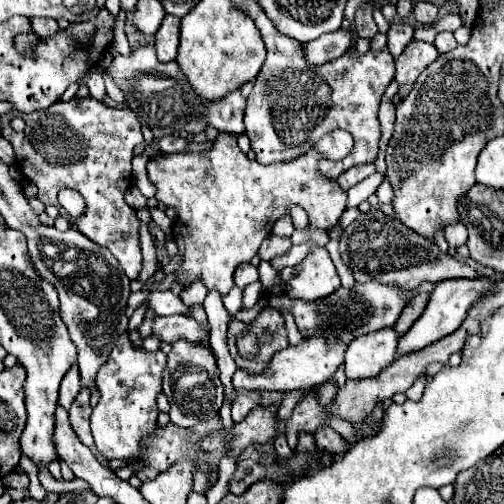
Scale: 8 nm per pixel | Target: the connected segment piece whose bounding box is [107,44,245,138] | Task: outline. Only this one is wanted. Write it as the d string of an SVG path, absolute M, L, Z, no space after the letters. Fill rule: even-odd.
M143 44L137 50L133 50L129 56L117 56L107 70L115 84L123 90L125 102L139 114L141 124L149 126L153 136L165 136L173 132L185 132L189 136L203 134L207 126L213 126L217 130L225 130L231 134L243 134L243 110L245 110L245 98L241 92L229 92L225 100L217 100L209 104L209 100L201 100L187 76L183 76L179 64L173 62L159 62L155 56L155 48L151 44ZM159 98L161 98L161 112L159 112ZM161 120L161 122L159 122Z

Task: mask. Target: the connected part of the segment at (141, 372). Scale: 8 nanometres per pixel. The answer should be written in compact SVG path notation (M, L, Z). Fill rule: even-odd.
M121 334L111 350L111 356L97 373L99 402L92 409L90 427L97 450L107 458L135 458L139 456L145 438L157 426L157 396L161 394L161 372L167 356L163 350L147 352L135 348L129 334Z

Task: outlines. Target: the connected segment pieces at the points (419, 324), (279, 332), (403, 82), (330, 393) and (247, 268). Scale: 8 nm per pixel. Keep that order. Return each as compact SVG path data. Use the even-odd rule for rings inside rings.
M457 278L457 280L443 280L443 282L437 282L433 292L431 292L431 298L427 302L427 308L423 310L423 314L419 316L419 320L409 328L409 332L405 336L399 338L399 346L397 346L397 358L401 356L407 356L411 352L419 352L423 350L425 346L449 336L451 332L455 332L461 322L465 320L469 308L479 300L483 298L489 290L493 290L493 280L489 278L475 278L475 280L467 280L467 278Z
M265 307L251 325L233 320L229 326L229 332L227 332L227 340L229 340L229 352L231 352L233 360L237 362L237 366L247 368L253 374L263 372L271 360L269 356L273 356L275 352L289 346L285 320L283 320L281 312L272 307ZM243 332L253 332L259 340L259 352L257 352L255 360L245 360L237 352L237 336L241 336Z
M411 40L409 46L405 46L405 52L395 58L395 80L399 84L399 96L405 98L407 92L413 88L417 76L439 56L435 44Z
M325 382L325 384L321 384L319 388L317 388L321 394L319 394L319 402L323 404L323 406L327 406L331 400L333 400L333 396L337 394L337 386L335 386L335 382Z
M241 264L241 266L235 270L235 286L241 288L241 290L243 290L247 284L257 282L257 280L259 280L259 272L257 272L257 268L251 266L251 264Z

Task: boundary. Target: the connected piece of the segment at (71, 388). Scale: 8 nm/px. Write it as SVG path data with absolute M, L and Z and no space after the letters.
M73 366L73 368L65 374L65 378L63 378L63 382L61 382L59 404L61 404L65 410L69 410L71 404L73 404L73 400L75 400L75 396L79 394L79 390L81 390L81 384L79 384L79 370L77 370L77 366Z

